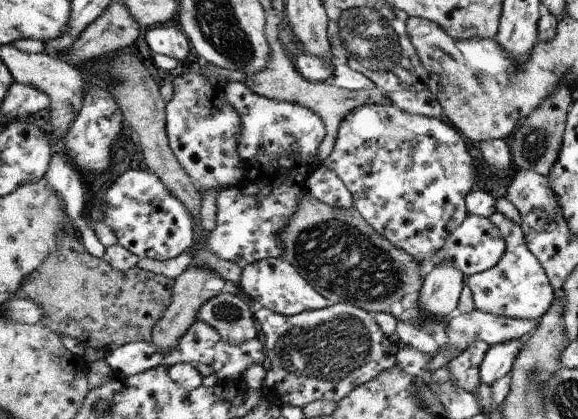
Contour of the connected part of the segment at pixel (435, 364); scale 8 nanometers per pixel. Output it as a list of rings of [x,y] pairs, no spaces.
[[[477,308],[471,311],[469,315],[457,311],[449,319],[449,327],[447,327],[447,331],[445,332],[447,347],[445,347],[439,355],[432,357],[429,365],[427,365],[429,371],[438,372],[439,369],[445,366],[451,359],[457,357],[463,349],[467,349],[473,341],[485,341],[485,343],[488,343],[491,346],[529,337],[529,335],[539,327],[540,320],[497,317],[496,315],[491,315],[487,312],[478,310]]]

